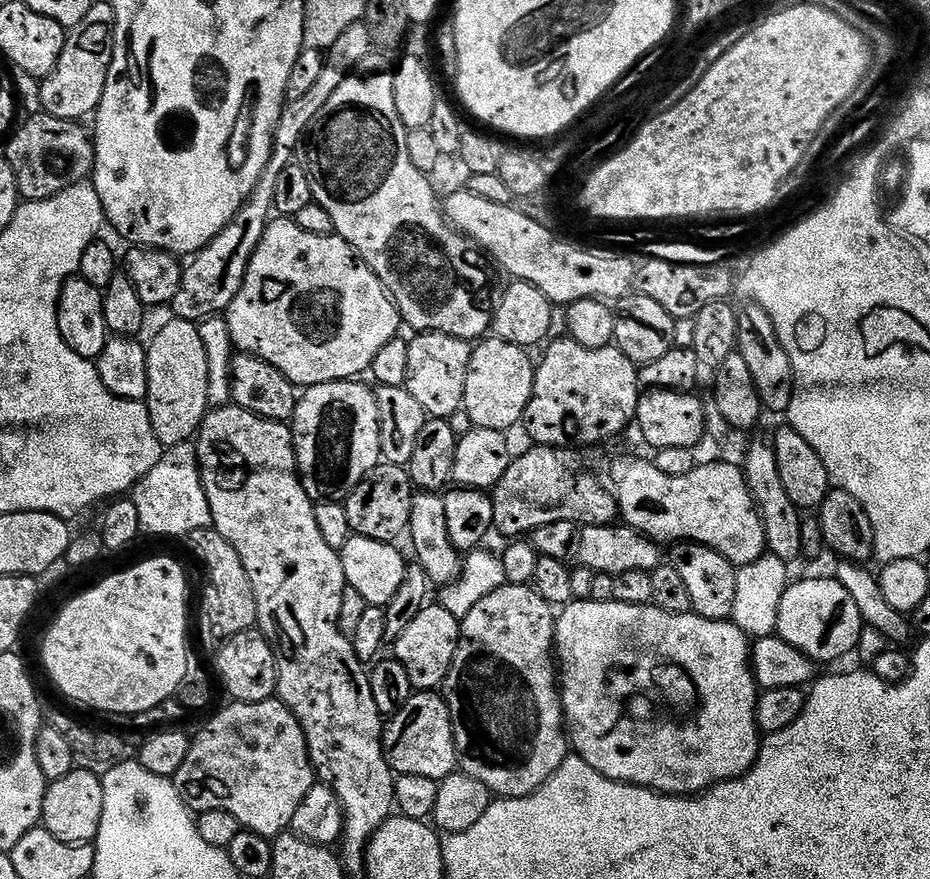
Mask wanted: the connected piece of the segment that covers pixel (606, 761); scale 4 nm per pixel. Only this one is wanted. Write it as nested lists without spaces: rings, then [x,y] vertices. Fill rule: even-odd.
[[[594,598],[569,601],[570,604],[565,606],[557,618],[554,628],[552,654],[556,665],[561,708],[564,711],[566,730],[573,751],[588,760],[602,775],[641,786],[660,784],[660,780],[664,780],[664,776],[672,776],[672,788],[676,788],[676,784],[704,784],[704,780],[708,780],[708,776],[728,776],[728,772],[740,772],[740,768],[720,768],[720,764],[728,764],[728,760],[736,760],[736,756],[744,756],[744,764],[755,764],[758,755],[756,703],[759,700],[760,691],[757,688],[757,673],[755,669],[752,670],[752,660],[748,648],[749,637],[744,635],[740,628],[729,619],[710,620],[689,610],[675,613],[671,617],[672,632],[662,637],[660,644],[649,645],[642,642],[640,637],[634,637],[629,630],[644,631],[648,634],[658,631],[668,619],[665,610],[649,601],[624,603],[613,598],[607,598],[604,602],[598,601]]]

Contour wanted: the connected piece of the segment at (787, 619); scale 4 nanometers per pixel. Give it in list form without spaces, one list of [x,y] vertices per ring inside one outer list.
[[[810,576],[810,579],[798,584],[791,583],[783,592],[775,633],[790,647],[816,662],[826,664],[852,654],[865,627],[866,620],[861,609],[840,581],[835,577]]]

